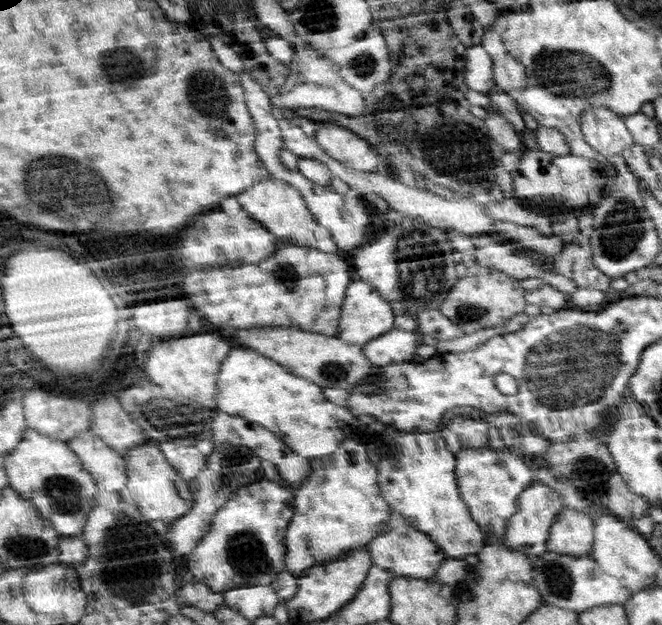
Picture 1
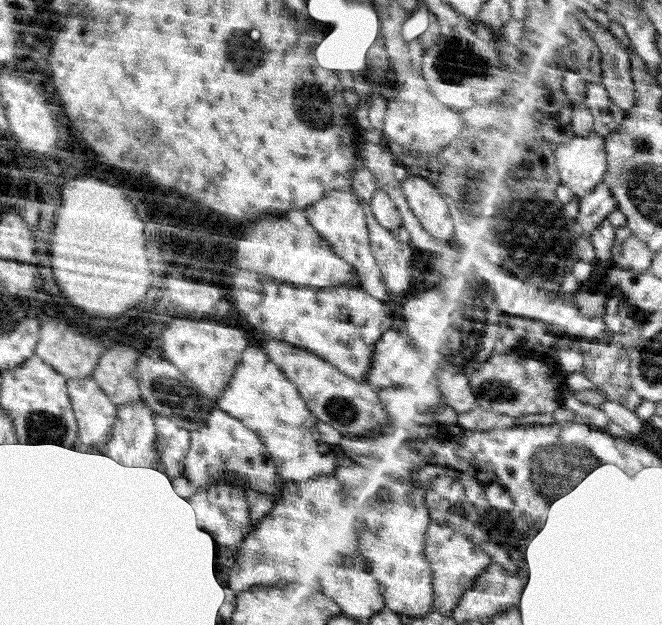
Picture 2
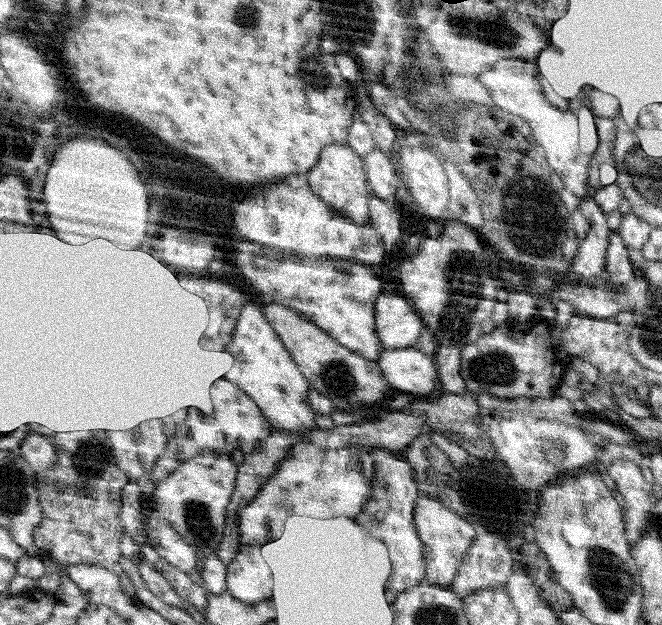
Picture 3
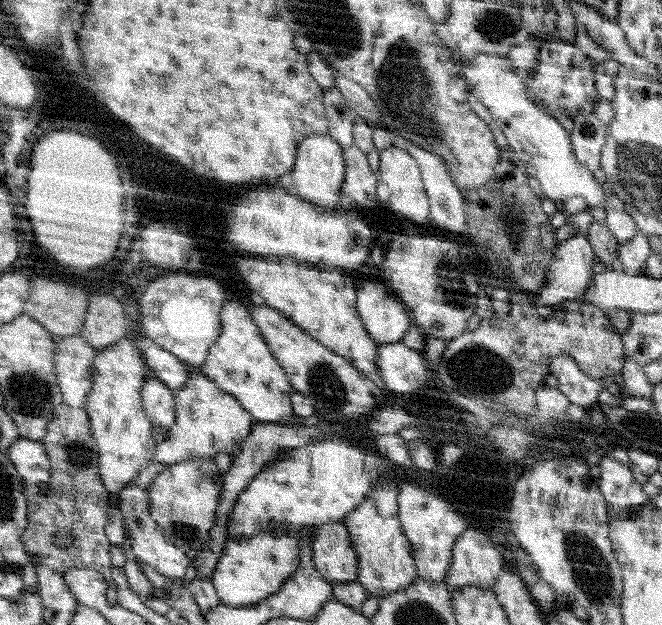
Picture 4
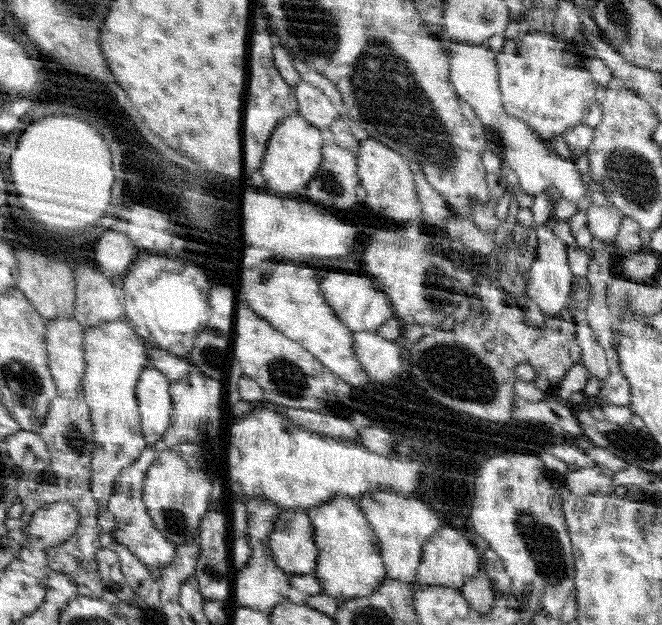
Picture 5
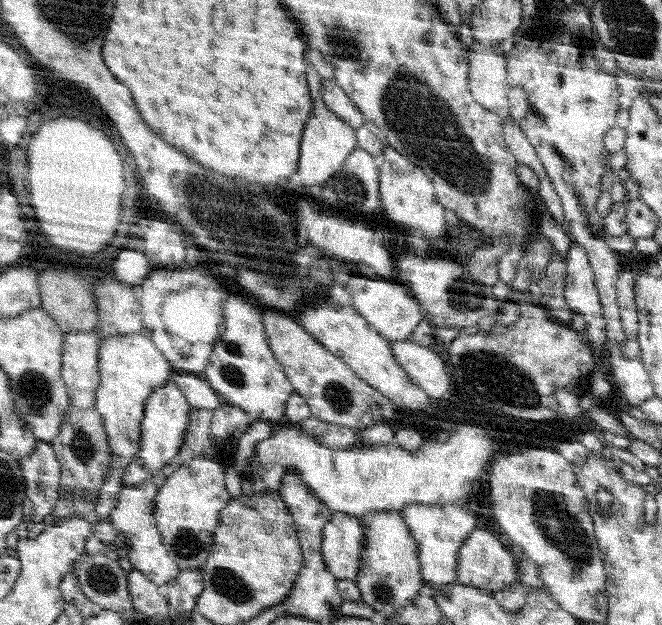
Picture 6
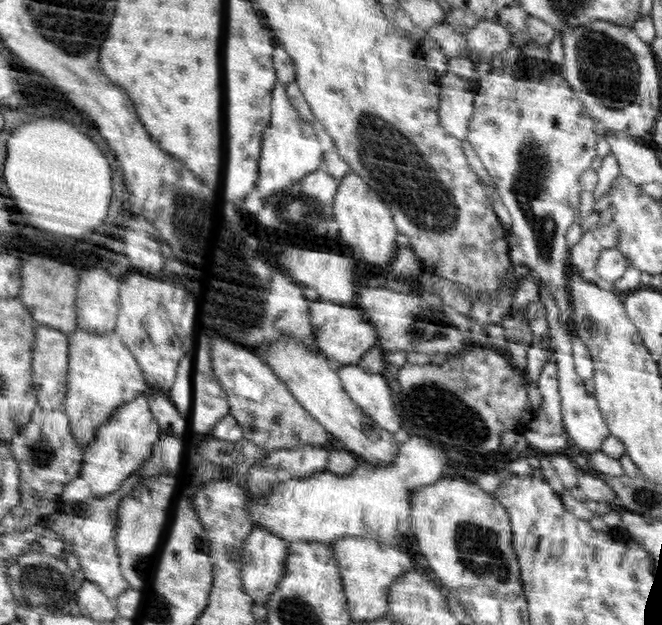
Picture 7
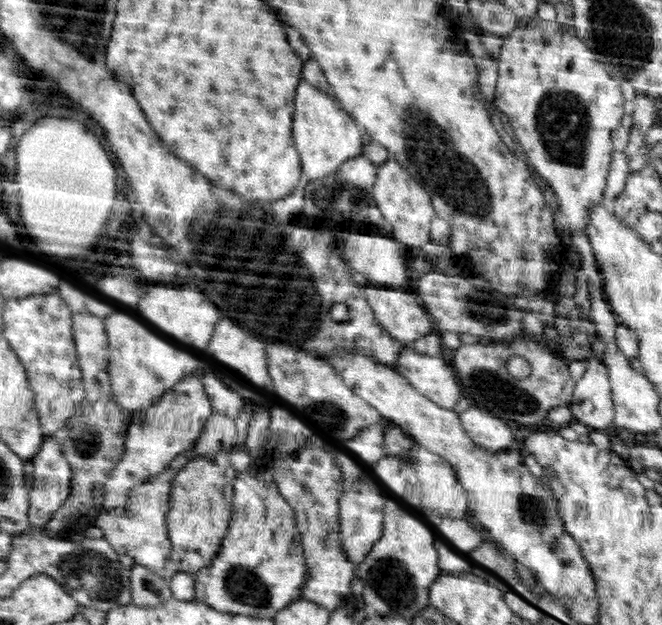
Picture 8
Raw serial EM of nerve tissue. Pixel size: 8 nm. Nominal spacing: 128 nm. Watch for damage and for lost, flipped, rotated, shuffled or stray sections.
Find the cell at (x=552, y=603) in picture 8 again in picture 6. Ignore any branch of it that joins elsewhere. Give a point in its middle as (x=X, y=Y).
(x=480, y=618)

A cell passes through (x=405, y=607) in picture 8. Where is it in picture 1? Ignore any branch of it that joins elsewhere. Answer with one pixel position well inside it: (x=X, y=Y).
(x=421, y=485)

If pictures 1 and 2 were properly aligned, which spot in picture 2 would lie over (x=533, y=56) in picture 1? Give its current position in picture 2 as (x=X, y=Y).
(x=637, y=167)

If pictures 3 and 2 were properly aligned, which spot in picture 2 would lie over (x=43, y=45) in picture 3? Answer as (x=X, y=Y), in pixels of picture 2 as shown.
(x=46, y=84)

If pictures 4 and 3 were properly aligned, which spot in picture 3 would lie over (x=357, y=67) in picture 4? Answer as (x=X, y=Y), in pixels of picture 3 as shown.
(x=380, y=69)

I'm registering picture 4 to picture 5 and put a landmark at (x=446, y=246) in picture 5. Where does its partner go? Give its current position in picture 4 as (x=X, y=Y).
(x=464, y=251)

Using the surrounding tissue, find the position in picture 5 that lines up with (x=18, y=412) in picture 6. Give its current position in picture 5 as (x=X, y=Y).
(x=8, y=403)

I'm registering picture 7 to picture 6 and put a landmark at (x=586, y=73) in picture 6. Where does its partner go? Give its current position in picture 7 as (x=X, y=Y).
(x=561, y=114)

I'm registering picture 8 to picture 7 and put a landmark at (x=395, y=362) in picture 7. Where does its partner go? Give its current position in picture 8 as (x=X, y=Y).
(x=445, y=344)

